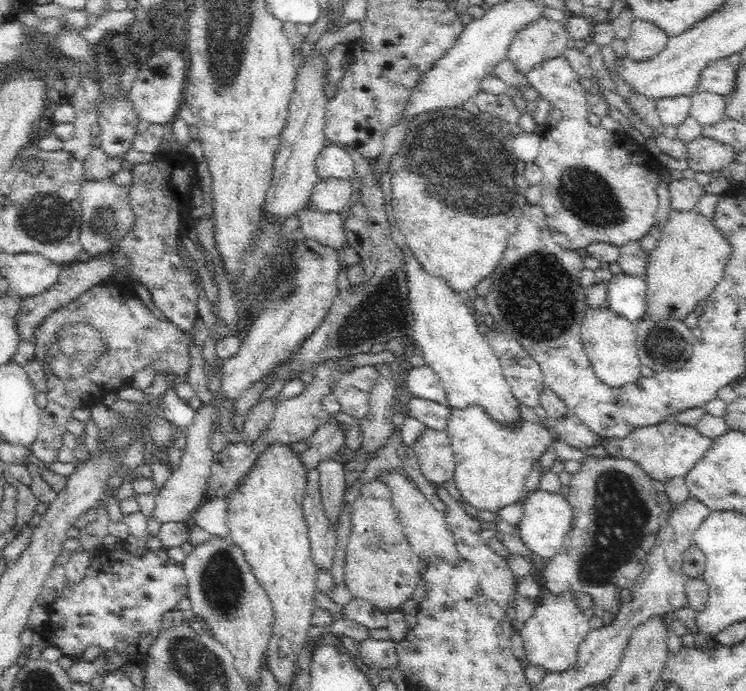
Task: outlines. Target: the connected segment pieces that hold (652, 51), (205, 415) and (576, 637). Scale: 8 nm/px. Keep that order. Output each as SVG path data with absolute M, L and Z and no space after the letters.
M636 19L631 33L625 39L626 56L636 62L642 62L662 52L668 43L666 36L653 22Z
M203 405L196 411L194 422L185 429L186 448L182 454L182 464L168 478L156 498L154 518L161 523L186 522L192 516L192 512L200 507L199 502L204 498L207 478L210 476L211 460L215 454L208 446L210 434L212 434L208 425L214 411L216 411L216 407Z
M543 593L541 603L535 608L534 614L520 625L522 648L526 655L523 664L536 666L545 674L572 670L577 663L579 646L590 632L588 622L583 610L574 603L571 593Z

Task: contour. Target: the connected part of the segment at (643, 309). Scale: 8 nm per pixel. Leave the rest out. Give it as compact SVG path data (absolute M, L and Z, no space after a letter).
M626 273L614 276L608 283L608 306L635 324L648 314L647 273L634 276Z

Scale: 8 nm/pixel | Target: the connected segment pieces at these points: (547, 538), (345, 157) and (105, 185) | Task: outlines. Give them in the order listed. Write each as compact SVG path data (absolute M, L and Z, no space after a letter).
M541 490L530 493L528 500L522 505L522 518L518 522L519 538L531 554L540 560L548 560L561 549L562 541L572 526L569 502L560 494L546 494Z
M326 144L316 162L316 170L321 179L340 176L350 179L354 176L354 159L346 149L338 144Z
M107 180L89 181L81 188L81 227L80 227L80 245L88 254L102 255L110 246L124 239L133 225L134 215L131 213L127 204L128 186L117 186Z

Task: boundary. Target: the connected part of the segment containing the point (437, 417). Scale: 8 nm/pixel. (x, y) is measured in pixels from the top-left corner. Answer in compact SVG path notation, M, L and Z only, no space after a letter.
M411 397L408 410L408 416L419 419L426 428L446 431L453 408L446 403Z

